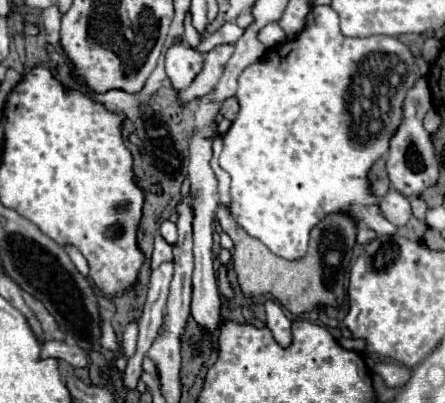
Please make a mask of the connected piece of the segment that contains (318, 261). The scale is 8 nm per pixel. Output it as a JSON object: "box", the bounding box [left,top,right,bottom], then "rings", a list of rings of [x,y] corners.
{"box":[216,206,356,316],"rings":[[[218,206],[216,220],[220,228],[234,242],[234,270],[244,296],[262,296],[272,294],[282,306],[286,306],[294,316],[302,312],[312,312],[318,306],[334,306],[340,308],[344,304],[344,274],[350,266],[352,248],[356,244],[356,222],[346,214],[330,214],[324,218],[310,234],[308,254],[300,260],[288,262],[280,256],[274,256],[260,240],[248,236],[230,216],[226,206]]]}

